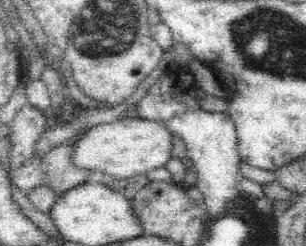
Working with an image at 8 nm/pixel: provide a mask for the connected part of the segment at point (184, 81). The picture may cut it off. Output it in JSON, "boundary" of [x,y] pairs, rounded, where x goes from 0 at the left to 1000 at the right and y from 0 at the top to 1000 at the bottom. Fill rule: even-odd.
{"boundary":[[[559,256],[523,297],[523,313],[484,354],[484,370],[464,386],[464,402],[444,415],[444,467],[474,488],[503,488],[529,496],[549,528],[575,557],[588,557],[608,589],[611,642],[608,654],[624,683],[647,703],[641,760],[657,793],[663,793],[667,854],[686,886],[699,890],[748,846],[755,817],[765,813],[788,776],[778,748],[778,667],[791,659],[781,638],[778,569],[771,541],[771,504],[758,463],[745,455],[673,451],[654,427],[654,378],[660,362],[641,337],[641,313],[627,289],[601,264]]]}

